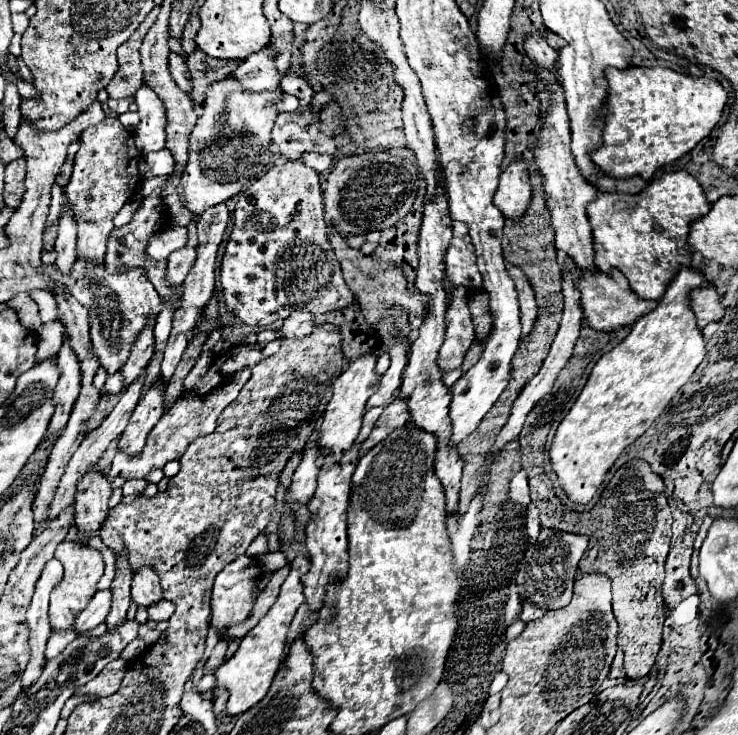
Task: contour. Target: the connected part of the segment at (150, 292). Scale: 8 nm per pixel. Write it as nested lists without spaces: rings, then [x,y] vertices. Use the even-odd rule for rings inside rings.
[[[78,257],[68,275],[60,275],[56,263],[42,263],[40,273],[44,273],[46,277],[56,277],[56,281],[60,281],[68,289],[68,293],[90,311],[92,345],[108,375],[124,367],[130,355],[132,341],[144,327],[144,319],[148,315],[156,317],[162,309],[156,289],[152,289],[152,283],[148,281],[148,277],[144,277],[144,273],[140,273],[140,269],[128,269],[128,273],[108,273],[104,265],[84,265],[84,261],[80,261]]]

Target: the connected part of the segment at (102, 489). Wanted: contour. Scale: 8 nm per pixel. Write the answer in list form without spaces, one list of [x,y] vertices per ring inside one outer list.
[[[98,465],[88,467],[88,471],[80,477],[74,495],[76,525],[84,533],[82,543],[86,543],[94,535],[94,531],[98,531],[106,521],[110,495],[112,489],[108,477],[98,471]]]

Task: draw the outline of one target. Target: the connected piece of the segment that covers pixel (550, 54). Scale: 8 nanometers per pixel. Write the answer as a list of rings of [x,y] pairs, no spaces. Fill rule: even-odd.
[[[536,29],[536,33],[530,33],[524,41],[526,55],[540,67],[548,67],[556,71],[556,61],[558,61],[558,51],[548,47],[548,43],[542,37],[544,29]]]

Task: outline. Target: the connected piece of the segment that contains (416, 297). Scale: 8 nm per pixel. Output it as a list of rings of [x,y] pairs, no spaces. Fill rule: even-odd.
[[[330,229],[330,245],[332,245],[332,249],[334,249],[334,253],[336,253],[336,257],[342,265],[344,279],[348,281],[348,287],[352,289],[354,297],[358,299],[362,309],[366,311],[366,317],[368,317],[370,325],[374,325],[382,317],[384,307],[392,307],[392,305],[402,307],[406,311],[412,329],[418,329],[422,325],[422,319],[424,319],[424,315],[428,311],[428,305],[430,305],[430,297],[422,295],[422,293],[408,293],[406,277],[396,265],[374,261],[368,255],[362,255],[360,249],[350,249],[346,245],[346,237],[342,237],[336,229]],[[370,277],[374,277],[374,279],[370,279]]]

